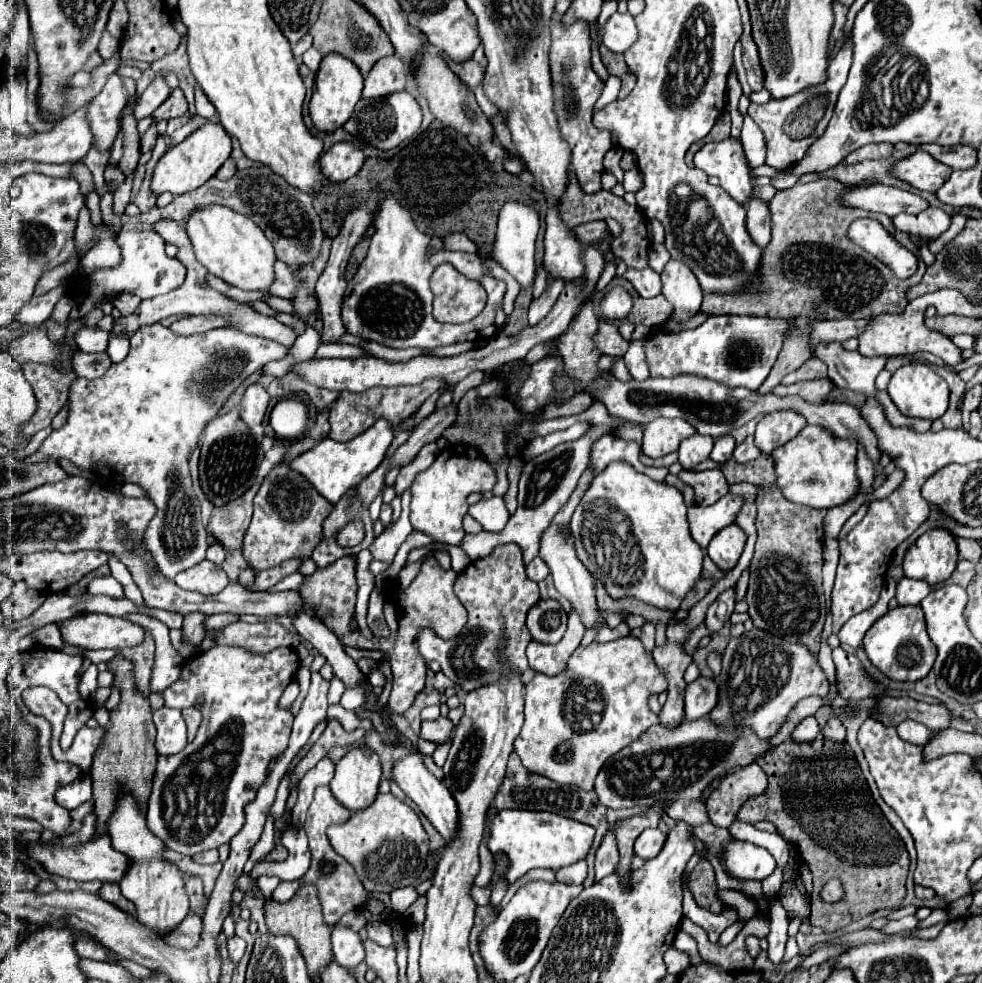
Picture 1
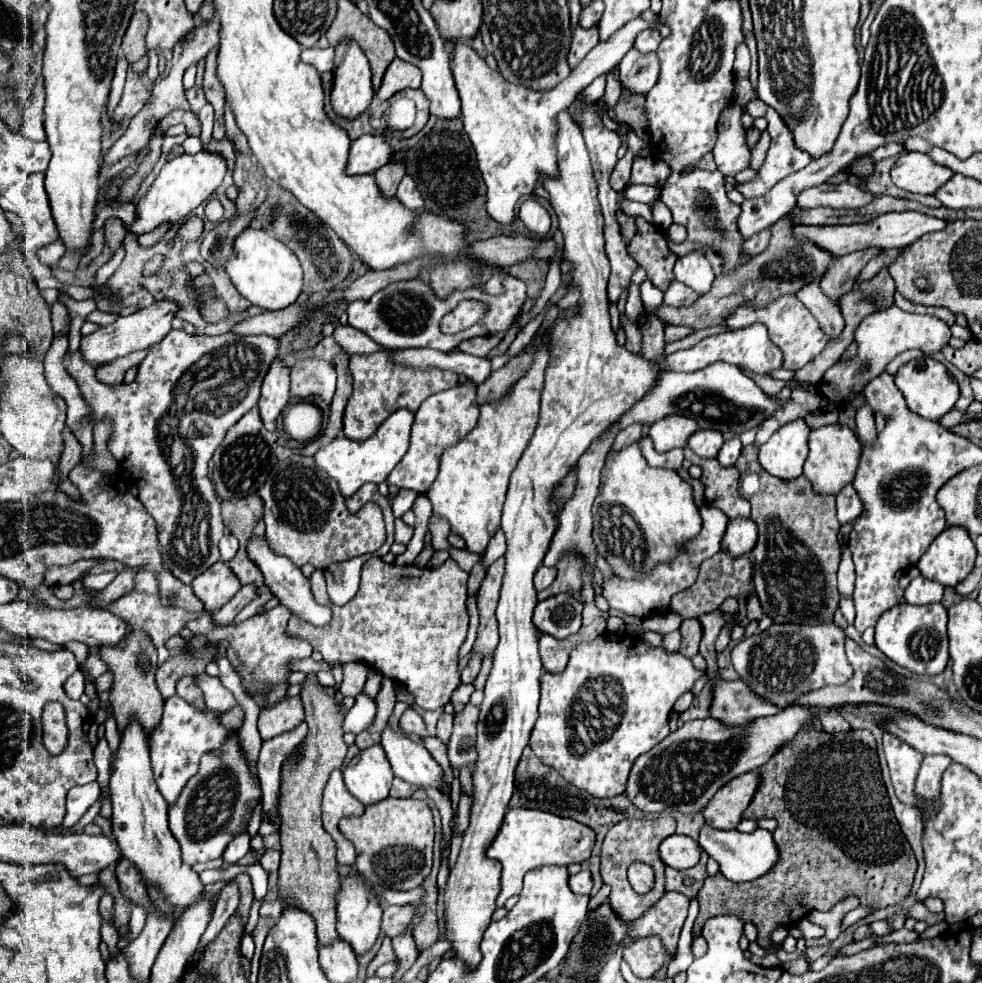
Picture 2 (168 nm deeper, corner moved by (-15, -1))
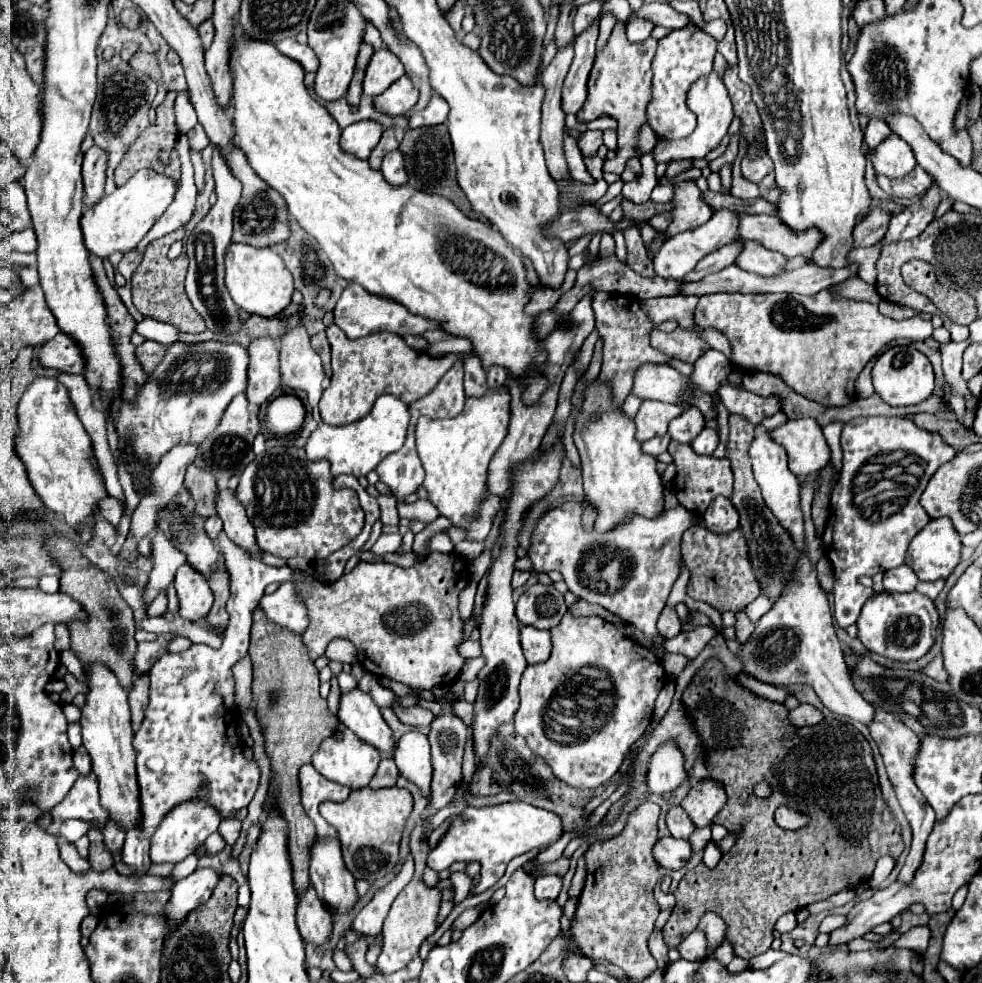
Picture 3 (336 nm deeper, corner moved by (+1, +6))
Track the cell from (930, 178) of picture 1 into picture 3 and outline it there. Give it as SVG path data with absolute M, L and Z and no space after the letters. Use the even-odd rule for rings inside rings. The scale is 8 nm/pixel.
M896 135L886 137L870 153L870 161L872 161L876 173L886 175L890 179L904 177L916 167L916 159L914 159L914 153L912 153L910 145Z

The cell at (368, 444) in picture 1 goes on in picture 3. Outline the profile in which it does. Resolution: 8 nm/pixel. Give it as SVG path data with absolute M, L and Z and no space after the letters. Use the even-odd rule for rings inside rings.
M382 395L376 399L372 411L360 421L348 425L320 423L306 443L306 455L310 461L328 459L332 475L342 473L350 473L354 477L368 475L388 453L394 453L404 445L408 421L410 421L408 405L400 403L394 395Z

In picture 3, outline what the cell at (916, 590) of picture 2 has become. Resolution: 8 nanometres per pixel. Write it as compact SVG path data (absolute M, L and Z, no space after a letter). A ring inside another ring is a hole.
M900 565L900 567L888 569L884 573L884 589L890 591L890 593L914 591L916 583L918 583L918 577L908 565Z

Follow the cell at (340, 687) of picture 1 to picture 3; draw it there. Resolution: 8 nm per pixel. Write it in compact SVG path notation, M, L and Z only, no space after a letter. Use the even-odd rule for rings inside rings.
M336 639L336 641L330 641L326 655L328 655L328 659L340 661L340 663L354 663L356 661L356 647L350 641Z

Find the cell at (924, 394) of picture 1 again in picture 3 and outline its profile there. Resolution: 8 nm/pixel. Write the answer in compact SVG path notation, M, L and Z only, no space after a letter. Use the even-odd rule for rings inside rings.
M912 345L892 347L878 357L872 367L872 383L874 391L888 403L888 405L916 405L928 399L934 391L934 373L932 365L918 349Z

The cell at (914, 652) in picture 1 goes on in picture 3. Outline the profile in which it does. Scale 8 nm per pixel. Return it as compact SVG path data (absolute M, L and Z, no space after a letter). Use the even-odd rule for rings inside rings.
M916 591L912 593L874 593L862 607L862 613L856 621L858 639L872 653L888 657L892 661L914 661L928 653L936 639L938 629L938 611L934 601Z

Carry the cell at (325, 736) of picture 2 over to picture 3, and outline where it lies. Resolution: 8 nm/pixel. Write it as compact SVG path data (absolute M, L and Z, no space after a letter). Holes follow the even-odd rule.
M260 605L254 609L252 623L252 639L250 639L250 657L254 665L254 681L252 695L256 703L256 715L264 725L266 749L272 761L272 785L266 799L264 809L270 805L280 809L282 817L290 825L288 835L288 851L294 869L294 887L298 893L306 891L310 885L308 877L308 861L310 861L310 845L316 837L312 819L304 813L300 803L300 785L298 785L298 769L304 763L310 763L312 755L318 751L322 739L334 733L330 723L338 725L338 717L328 711L326 699L318 693L318 669L314 661L308 657L308 649L304 649L304 641L300 633L292 633L264 617ZM270 693L278 693L278 701L270 703ZM270 723L276 723L270 729Z

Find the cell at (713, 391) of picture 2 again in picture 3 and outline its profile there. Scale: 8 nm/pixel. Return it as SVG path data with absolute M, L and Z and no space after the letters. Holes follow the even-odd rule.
M710 349L700 357L700 361L694 363L694 373L690 377L692 385L714 397L720 389L720 381L726 377L726 369L728 359L724 357L724 353Z

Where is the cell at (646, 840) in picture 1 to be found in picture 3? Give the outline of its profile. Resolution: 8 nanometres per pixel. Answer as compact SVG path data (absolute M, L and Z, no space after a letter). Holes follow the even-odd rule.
M664 837L658 839L654 847L654 857L658 865L666 869L682 869L692 855L692 845L690 841L680 841L674 837Z

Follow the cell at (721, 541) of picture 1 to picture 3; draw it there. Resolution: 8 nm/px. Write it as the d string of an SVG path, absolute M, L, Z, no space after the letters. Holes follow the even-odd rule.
M716 497L702 515L704 527L712 533L730 533L738 527L738 513L728 497Z

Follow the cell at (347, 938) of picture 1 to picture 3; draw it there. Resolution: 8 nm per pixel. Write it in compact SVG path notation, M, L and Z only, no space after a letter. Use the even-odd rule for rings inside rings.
M316 837L310 849L310 883L314 885L318 897L330 907L332 913L346 913L358 899L354 889L354 877L346 869L340 853L340 841L336 837Z

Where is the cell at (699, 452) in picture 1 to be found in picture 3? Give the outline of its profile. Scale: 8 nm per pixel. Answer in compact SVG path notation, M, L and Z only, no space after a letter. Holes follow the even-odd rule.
M688 407L682 411L680 417L670 421L668 435L678 443L690 443L694 437L700 435L704 425L706 425L704 415L696 407Z

